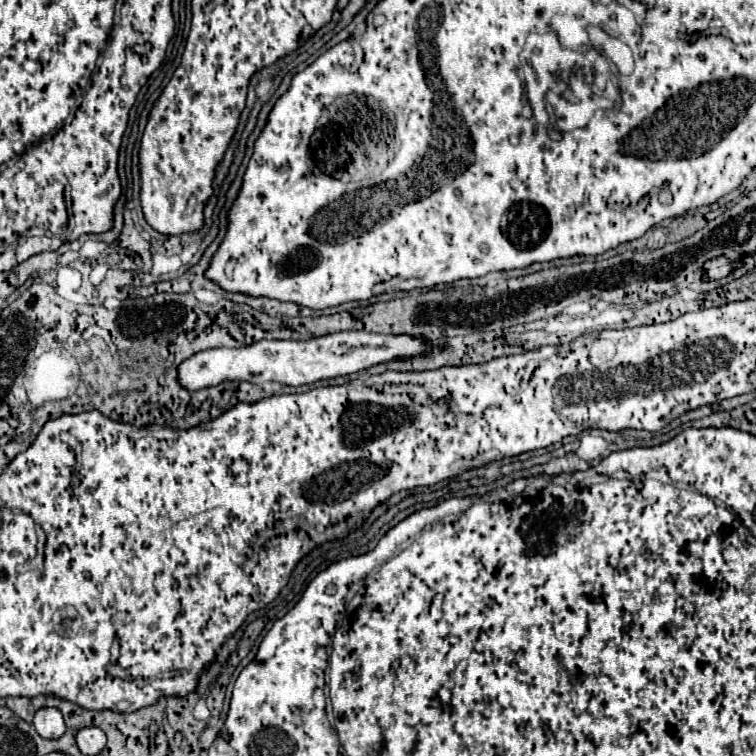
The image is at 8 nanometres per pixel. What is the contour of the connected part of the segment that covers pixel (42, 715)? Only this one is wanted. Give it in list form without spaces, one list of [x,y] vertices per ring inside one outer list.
[[[41,707],[41,709],[37,709],[37,713],[33,717],[33,725],[35,725],[37,733],[41,737],[47,737],[47,739],[57,739],[65,731],[63,715],[55,707]]]

